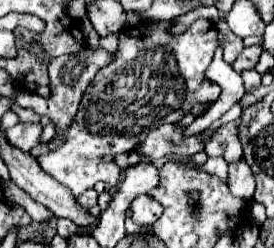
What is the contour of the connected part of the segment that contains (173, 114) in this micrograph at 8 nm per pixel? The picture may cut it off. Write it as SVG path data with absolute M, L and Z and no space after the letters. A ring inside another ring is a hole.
M204 19L194 21L192 27L178 37L168 37L160 31L160 23L140 23L120 31L116 61L98 71L82 97L64 147L38 157L40 167L58 183L66 185L74 197L94 189L100 181L111 188L116 186L121 168L114 162L103 161L102 155L130 153L146 139L148 131L164 123L180 121L196 103L212 103L220 97L220 85L208 81L204 75L216 45L218 31ZM176 89L184 89L180 109L176 109Z

